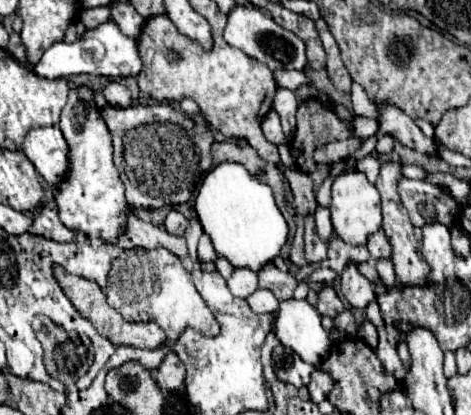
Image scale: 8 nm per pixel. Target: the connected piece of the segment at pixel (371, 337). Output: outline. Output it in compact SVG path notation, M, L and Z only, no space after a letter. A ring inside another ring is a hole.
M363 321L357 329L357 337L363 339L371 349L377 349L377 327L371 321Z

